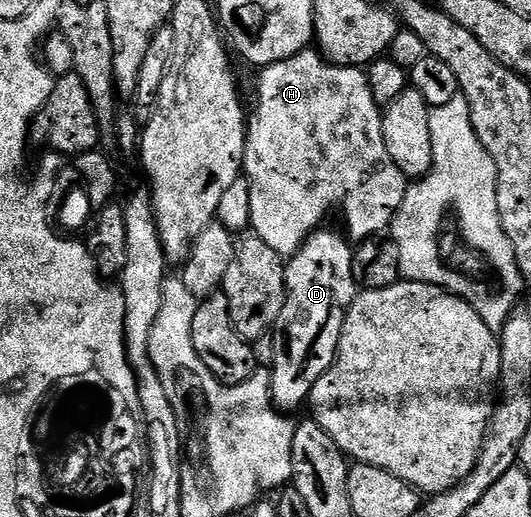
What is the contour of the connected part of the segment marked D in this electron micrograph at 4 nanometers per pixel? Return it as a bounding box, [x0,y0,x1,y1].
[270,229,358,413]

